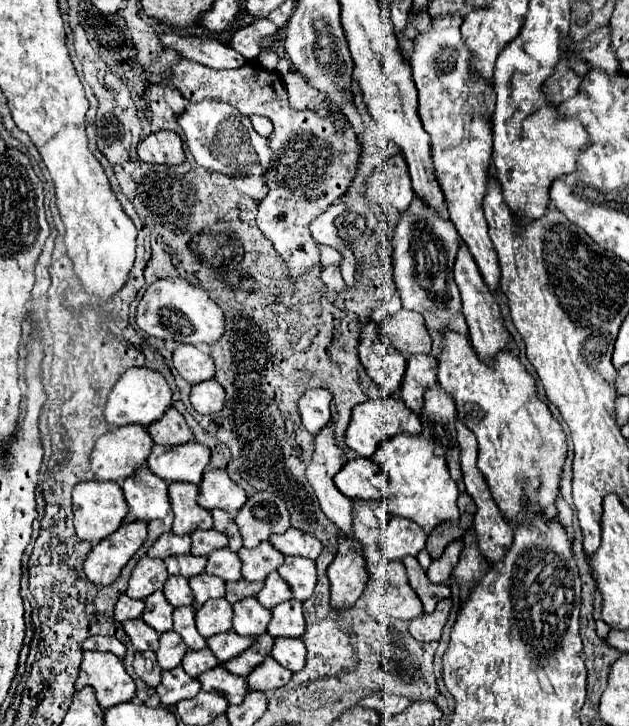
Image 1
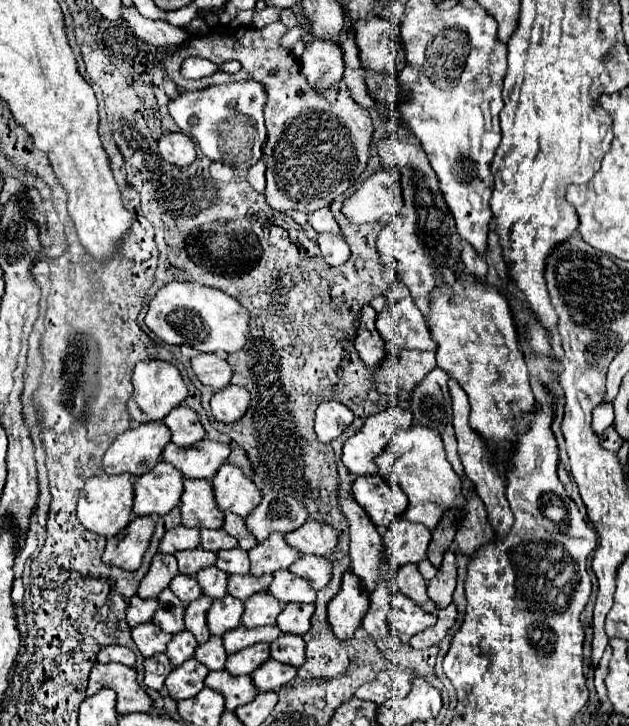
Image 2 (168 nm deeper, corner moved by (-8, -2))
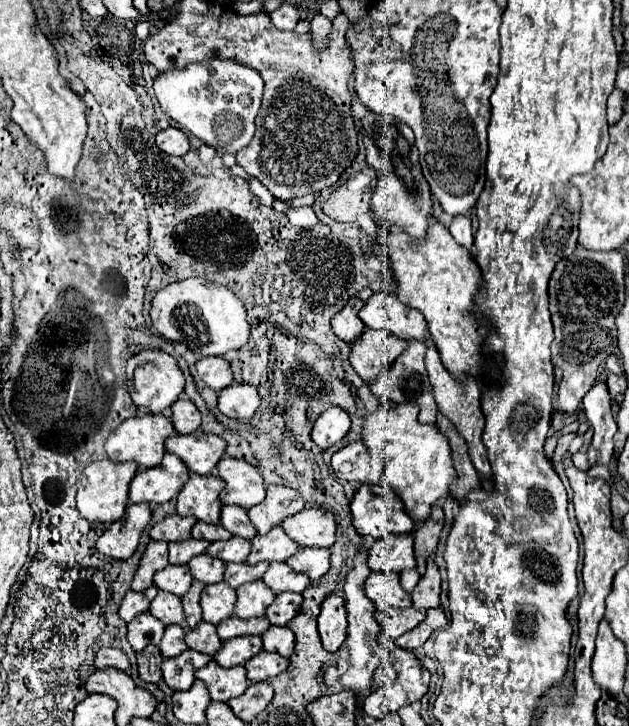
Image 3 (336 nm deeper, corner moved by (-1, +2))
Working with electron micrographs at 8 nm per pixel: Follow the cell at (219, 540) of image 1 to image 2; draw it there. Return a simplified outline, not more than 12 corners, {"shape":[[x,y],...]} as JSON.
{"shape":[[202,530],[204,550],[236,548],[224,530]]}

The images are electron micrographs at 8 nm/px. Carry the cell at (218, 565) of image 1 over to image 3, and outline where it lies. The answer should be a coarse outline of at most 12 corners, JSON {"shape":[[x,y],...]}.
{"shape":[[233,536],[211,542],[207,554],[223,562],[245,562],[251,542]]}

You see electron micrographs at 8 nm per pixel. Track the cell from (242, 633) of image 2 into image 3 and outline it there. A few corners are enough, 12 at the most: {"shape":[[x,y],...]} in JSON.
{"shape":[[225,618],[217,624],[221,640],[257,634],[269,628],[261,618]]}

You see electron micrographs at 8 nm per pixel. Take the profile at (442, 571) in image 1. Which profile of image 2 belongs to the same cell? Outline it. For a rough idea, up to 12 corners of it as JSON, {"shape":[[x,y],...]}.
{"shape":[[444,554],[438,574],[428,582],[428,596],[446,608],[456,588],[456,556]]}

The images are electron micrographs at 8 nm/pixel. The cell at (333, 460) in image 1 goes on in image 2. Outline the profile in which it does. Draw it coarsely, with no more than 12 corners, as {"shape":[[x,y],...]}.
{"shape":[[338,492],[350,524],[352,572],[368,592],[378,580],[382,536],[358,502]]}

